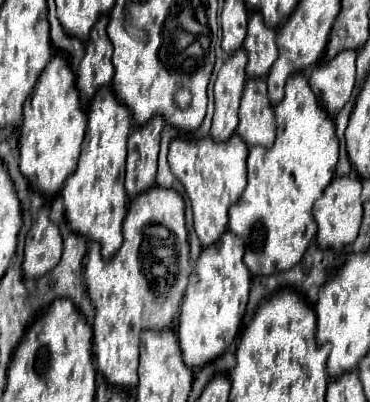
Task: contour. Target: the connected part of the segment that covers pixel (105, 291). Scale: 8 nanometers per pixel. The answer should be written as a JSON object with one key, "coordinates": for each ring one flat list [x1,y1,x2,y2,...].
{"coordinates":[[151,186,141,192,135,200,131,200,127,216,123,220,123,246,111,258,101,256,101,244,91,242,85,264,85,280,87,292,95,306,95,322,93,322,93,354,99,372,107,378,107,382,115,386,135,386,137,384,137,364,139,364,139,332,145,328,173,328,177,322,177,310,181,302,181,294,185,294,187,278,193,272,193,264,189,260,189,242,185,228,185,204,183,198,169,188]]}

